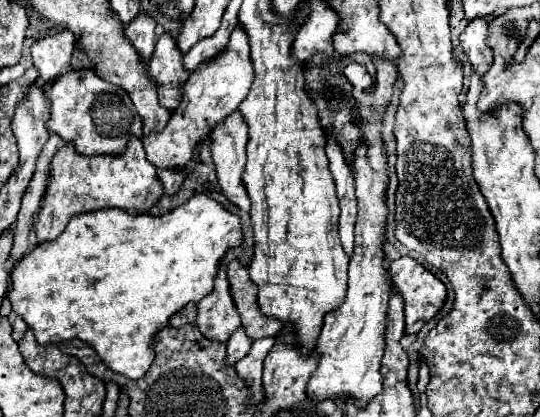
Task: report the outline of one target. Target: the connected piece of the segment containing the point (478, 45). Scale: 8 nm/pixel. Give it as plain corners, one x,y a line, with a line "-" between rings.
481,16
481,18
473,18
469,22
469,26
465,28
465,32
459,36
461,40
461,50
469,56
473,68
477,72
481,72
481,76
491,68
493,64
493,50
489,48
487,40
487,32
489,32
489,24
491,24
493,16

